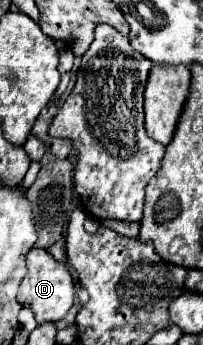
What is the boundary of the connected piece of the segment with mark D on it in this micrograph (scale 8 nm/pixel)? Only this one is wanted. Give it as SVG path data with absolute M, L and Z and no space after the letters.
M33 248L27 254L27 276L21 282L17 300L23 306L29 306L35 312L35 320L39 324L57 322L73 306L73 300L75 300L75 282L73 282L73 276L67 270L67 266L63 262L57 262L47 250Z

